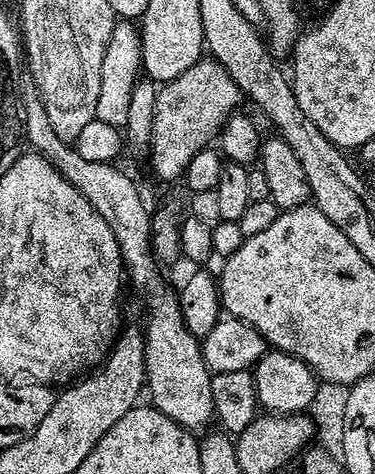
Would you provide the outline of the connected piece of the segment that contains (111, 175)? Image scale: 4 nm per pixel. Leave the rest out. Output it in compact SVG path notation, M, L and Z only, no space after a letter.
M30 77L21 83L23 100L23 133L26 142L31 143L34 154L45 157L53 169L57 169L83 194L85 201L105 217L113 235L117 237L119 252L123 258L123 269L126 278L147 298L151 312L147 315L147 327L142 328L145 341L145 369L147 370L146 390L151 391L150 402L165 417L172 419L185 430L195 433L198 427L206 425L216 418L213 389L211 388L212 372L207 370L203 360L203 349L200 340L189 333L183 320L173 291L163 284L159 276L160 264L151 251L151 216L152 208L147 208L139 187L123 171L118 171L115 163L85 161L75 151L68 140L57 133L55 124L49 121L49 113L43 104L43 98Z

